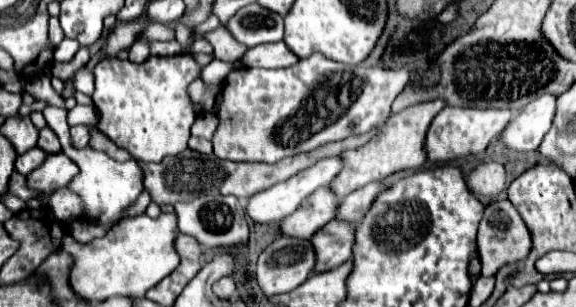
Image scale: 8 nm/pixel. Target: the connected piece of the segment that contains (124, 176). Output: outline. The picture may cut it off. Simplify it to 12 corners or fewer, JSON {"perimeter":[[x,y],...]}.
{"perimeter":[[44,108],[80,174],[68,184],[84,218],[114,226],[136,204],[142,168],[92,146],[76,148],[68,110]]}

